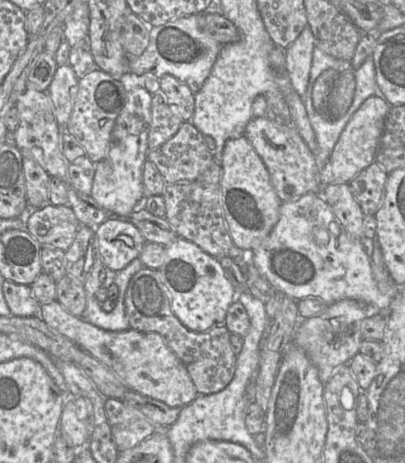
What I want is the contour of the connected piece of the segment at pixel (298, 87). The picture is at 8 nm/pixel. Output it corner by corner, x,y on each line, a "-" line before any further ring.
306,26
300,35
285,48
286,76
299,96
303,96
309,86
312,54
315,46
315,37
309,26

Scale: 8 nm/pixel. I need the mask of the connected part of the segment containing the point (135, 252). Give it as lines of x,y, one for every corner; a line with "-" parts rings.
126,219
106,221
93,230
104,265
115,272
138,259
147,243
139,230

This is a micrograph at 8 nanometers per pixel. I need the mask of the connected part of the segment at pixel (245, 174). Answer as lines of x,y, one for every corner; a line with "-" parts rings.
244,136
226,141
219,164
222,169
221,206
232,241
239,249
251,251
277,223
282,202
272,186
266,166

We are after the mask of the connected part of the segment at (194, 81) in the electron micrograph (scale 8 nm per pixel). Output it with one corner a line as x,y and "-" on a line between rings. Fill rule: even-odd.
190,14
153,26
148,45
140,56
129,57
130,73
153,74
160,78
169,74
185,83
193,93
199,91
209,76
222,45
199,23
200,14

